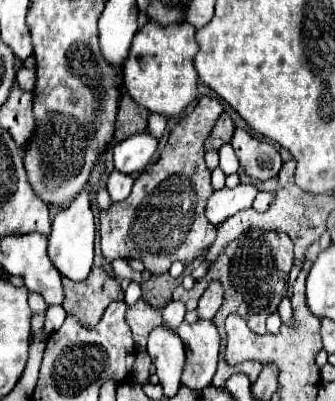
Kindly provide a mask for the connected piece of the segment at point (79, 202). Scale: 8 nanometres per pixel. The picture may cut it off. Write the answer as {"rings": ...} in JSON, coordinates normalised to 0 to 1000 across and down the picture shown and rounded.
{"rings":[[[310,397],[281,416],[263,461],[251,466],[245,481],[215,501],[203,521],[173,526],[173,536],[155,546],[155,576],[143,586],[143,641],[155,646],[155,661],[179,676],[179,686],[215,696],[215,701],[251,701],[275,671],[275,641],[281,641],[281,536],[269,521],[269,466],[287,476],[287,466],[304,456],[310,441]]]}

